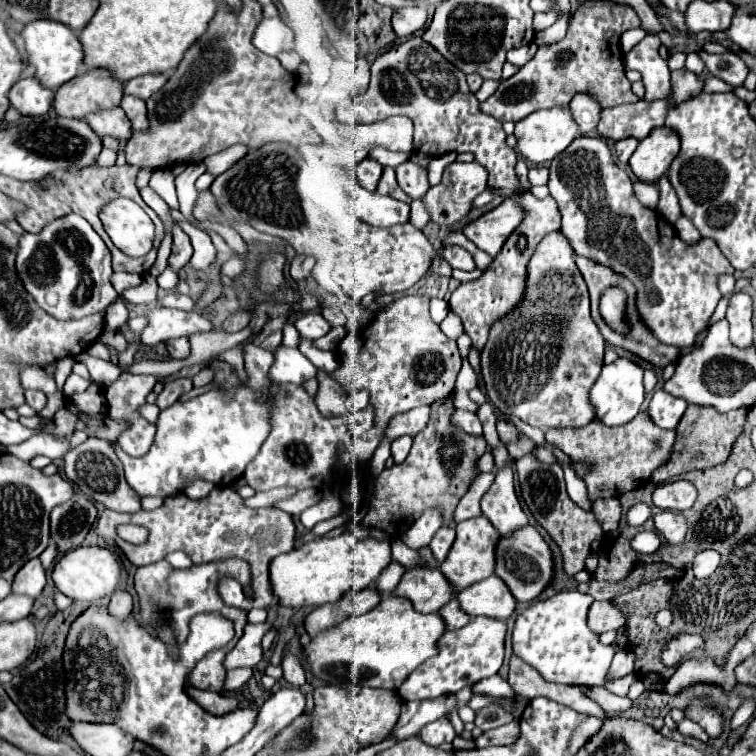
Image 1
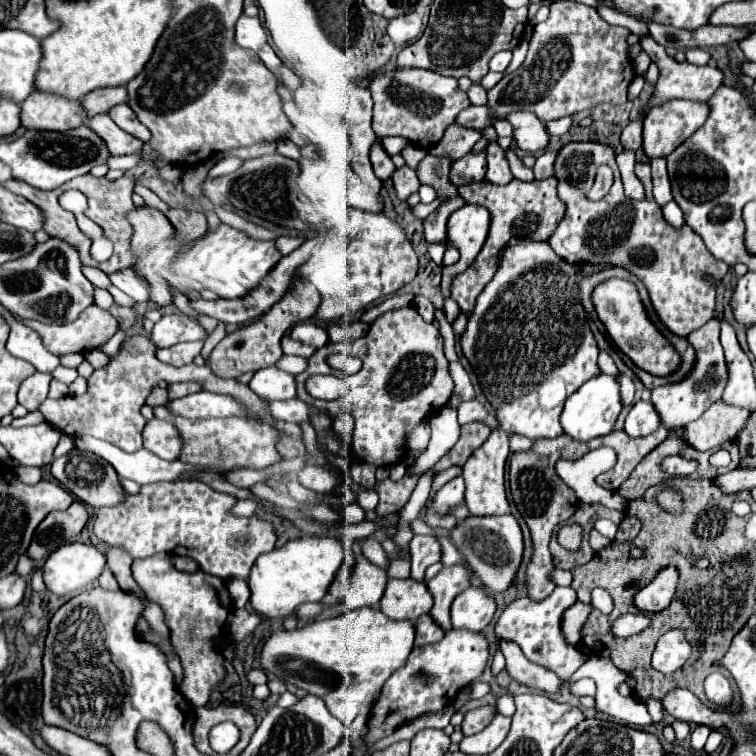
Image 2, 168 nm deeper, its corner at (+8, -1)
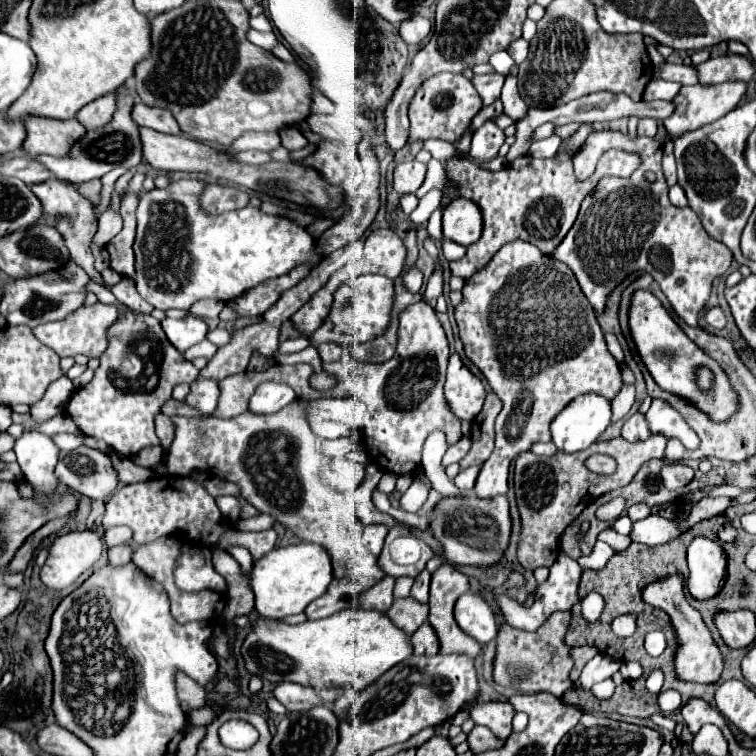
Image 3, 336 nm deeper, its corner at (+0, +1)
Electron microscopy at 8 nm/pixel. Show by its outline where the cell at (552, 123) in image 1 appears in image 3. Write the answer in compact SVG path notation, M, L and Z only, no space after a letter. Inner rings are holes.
M508 76L502 88L502 102L504 102L504 114L508 114L514 122L522 120L528 114L528 106L524 104L524 100L518 94L518 86L516 86L516 78Z

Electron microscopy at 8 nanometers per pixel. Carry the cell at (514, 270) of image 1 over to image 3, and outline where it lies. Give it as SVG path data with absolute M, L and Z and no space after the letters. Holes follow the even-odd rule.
M610 150L600 160L598 172L584 182L576 180L572 162L556 164L552 158L538 160L538 158L522 156L498 172L478 168L470 160L450 160L448 162L450 180L456 180L460 184L462 196L480 204L480 210L484 212L482 238L476 244L468 246L464 258L450 262L452 276L460 276L462 280L472 278L478 270L488 266L492 256L504 244L518 238L534 238L534 246L538 246L544 254L552 254L552 250L564 240L566 232L572 228L580 210L580 202L596 190L600 178L602 176L628 178L636 168L638 168L638 156L626 154L622 150Z

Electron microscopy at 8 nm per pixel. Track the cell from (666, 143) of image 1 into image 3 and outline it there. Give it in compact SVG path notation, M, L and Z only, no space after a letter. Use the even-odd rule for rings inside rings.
M724 82L724 84L716 84L716 86L682 86L680 92L674 96L674 114L668 116L664 120L664 128L666 128L666 138L668 140L676 140L680 136L684 136L686 132L698 130L722 116L726 116L732 108L738 106L740 98L746 94L746 82Z

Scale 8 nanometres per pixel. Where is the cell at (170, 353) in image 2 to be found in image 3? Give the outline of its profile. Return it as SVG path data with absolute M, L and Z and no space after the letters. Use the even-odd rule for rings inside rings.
M202 340L202 342L194 344L192 348L188 348L188 350L184 352L184 358L186 358L186 360L194 360L194 358L198 358L198 356L212 358L212 356L216 354L216 350L218 350L218 348L216 348L210 340Z

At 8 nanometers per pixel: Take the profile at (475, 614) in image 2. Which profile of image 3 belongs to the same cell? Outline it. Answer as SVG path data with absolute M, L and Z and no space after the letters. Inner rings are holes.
M462 594L454 606L454 618L458 626L480 644L488 644L496 638L496 620L494 612L482 596L476 594Z

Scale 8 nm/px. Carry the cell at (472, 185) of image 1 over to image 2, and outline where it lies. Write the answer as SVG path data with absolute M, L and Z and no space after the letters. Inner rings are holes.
M482 150L478 154L468 152L466 156L458 158L450 170L452 184L456 184L456 186L478 182L484 178L484 174L486 174L486 150Z

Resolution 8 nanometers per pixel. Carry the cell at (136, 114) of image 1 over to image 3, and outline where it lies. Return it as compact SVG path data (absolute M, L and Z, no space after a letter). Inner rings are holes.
M142 102L132 106L132 120L138 126L146 126L146 128L152 128L162 134L178 134L180 132L176 128L176 120L172 120L170 112L164 112L162 108L148 108Z

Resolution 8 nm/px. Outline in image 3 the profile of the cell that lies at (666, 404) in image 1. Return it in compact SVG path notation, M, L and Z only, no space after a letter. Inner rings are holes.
M636 412L632 414L624 426L622 426L622 438L630 440L630 442L638 442L638 440L646 440L650 438L652 432L650 432L650 426L648 426L648 420L644 418L642 412Z

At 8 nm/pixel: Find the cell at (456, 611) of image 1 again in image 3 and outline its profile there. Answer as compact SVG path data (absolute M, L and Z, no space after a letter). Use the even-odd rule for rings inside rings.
M424 622L414 634L412 634L412 646L414 646L414 654L438 654L440 652L440 642L438 636L434 632L434 628Z

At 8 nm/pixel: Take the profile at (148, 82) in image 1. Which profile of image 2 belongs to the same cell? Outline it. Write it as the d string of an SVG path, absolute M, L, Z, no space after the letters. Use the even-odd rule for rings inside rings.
M124 86L100 88L100 90L94 90L94 92L86 94L80 102L82 102L88 118L94 118L96 114L106 114L116 104L128 102L128 92L126 92Z

